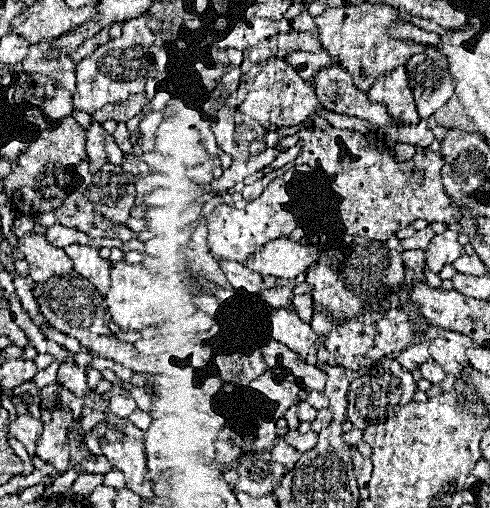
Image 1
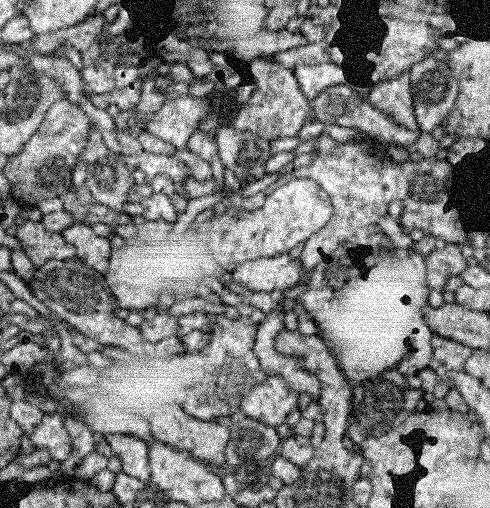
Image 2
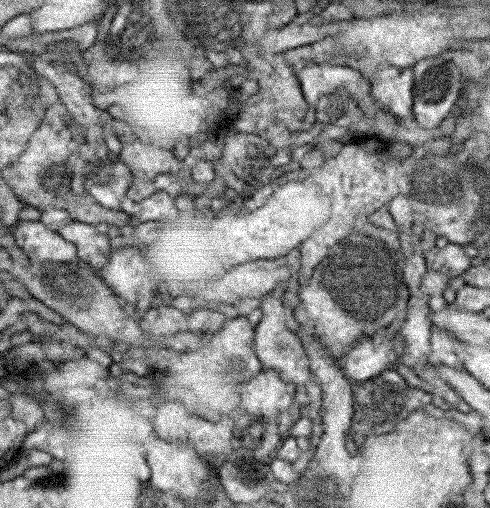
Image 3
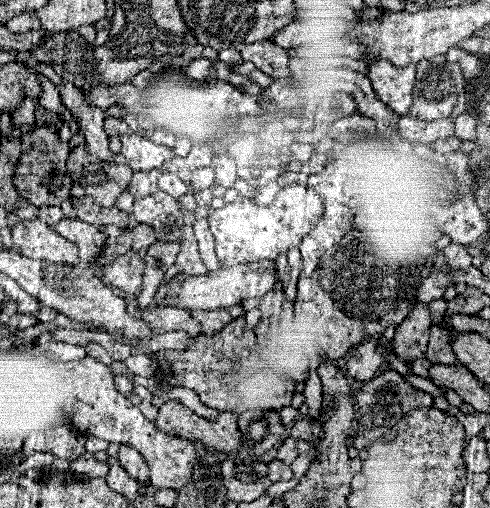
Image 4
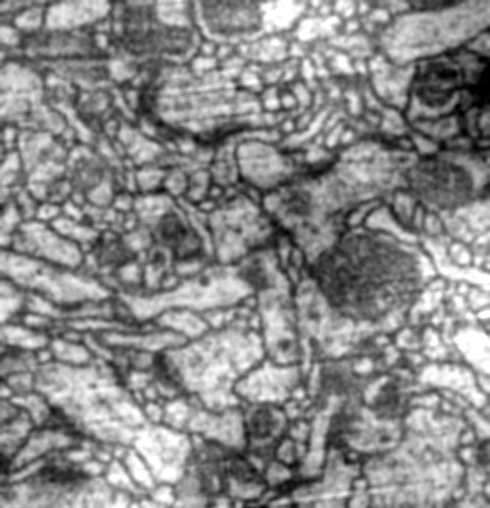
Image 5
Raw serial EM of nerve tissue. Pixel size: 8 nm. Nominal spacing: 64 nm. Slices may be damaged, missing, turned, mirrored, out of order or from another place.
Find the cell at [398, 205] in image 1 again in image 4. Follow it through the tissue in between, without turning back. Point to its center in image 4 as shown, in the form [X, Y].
[441, 186]

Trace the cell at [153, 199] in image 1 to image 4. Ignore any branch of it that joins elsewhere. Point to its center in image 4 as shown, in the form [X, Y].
[171, 184]

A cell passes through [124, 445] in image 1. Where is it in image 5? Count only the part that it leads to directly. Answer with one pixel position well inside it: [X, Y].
[136, 467]

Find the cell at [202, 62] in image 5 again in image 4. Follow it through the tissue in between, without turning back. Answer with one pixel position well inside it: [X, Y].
[198, 70]

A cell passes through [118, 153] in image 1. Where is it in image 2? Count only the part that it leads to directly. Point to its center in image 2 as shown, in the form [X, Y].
[101, 118]

